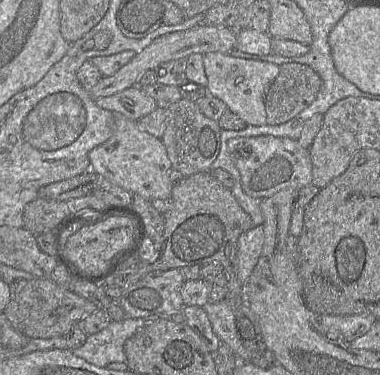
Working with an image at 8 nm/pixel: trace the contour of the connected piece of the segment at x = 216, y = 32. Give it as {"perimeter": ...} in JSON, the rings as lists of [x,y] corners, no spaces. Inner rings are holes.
{"perimeter":[[[199,25],[189,30],[167,33],[155,39],[143,51],[136,54],[128,64],[123,66],[114,75],[103,77],[89,90],[89,93],[94,99],[112,96],[125,89],[138,85],[139,78],[146,71],[154,70],[160,64],[171,60],[186,58],[194,53],[228,53],[232,49],[236,48],[236,34],[237,32],[232,28],[209,25]]]}

